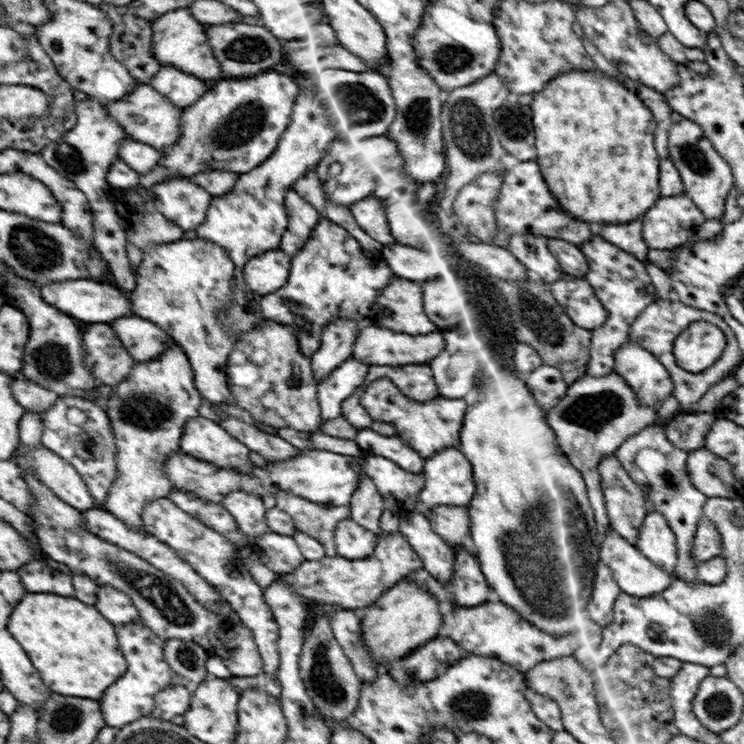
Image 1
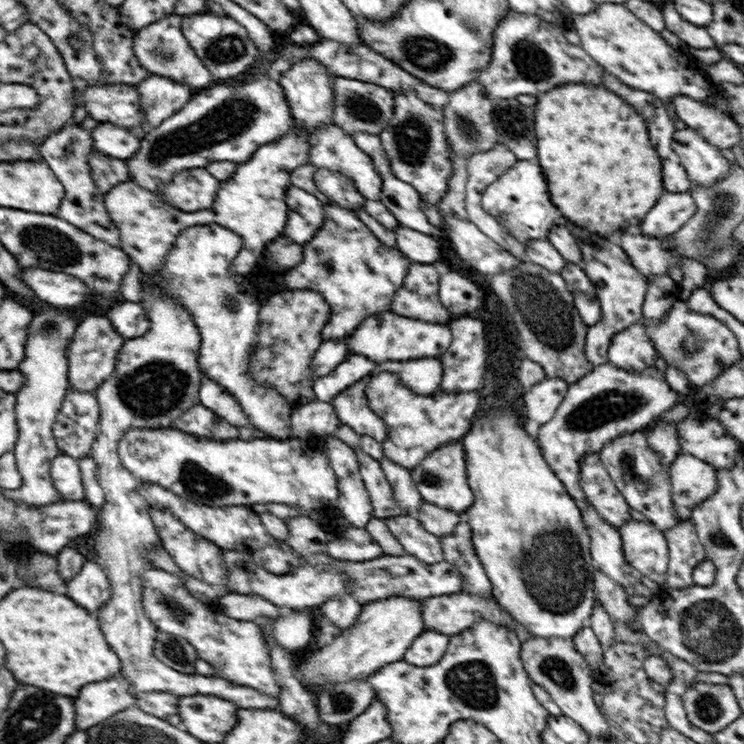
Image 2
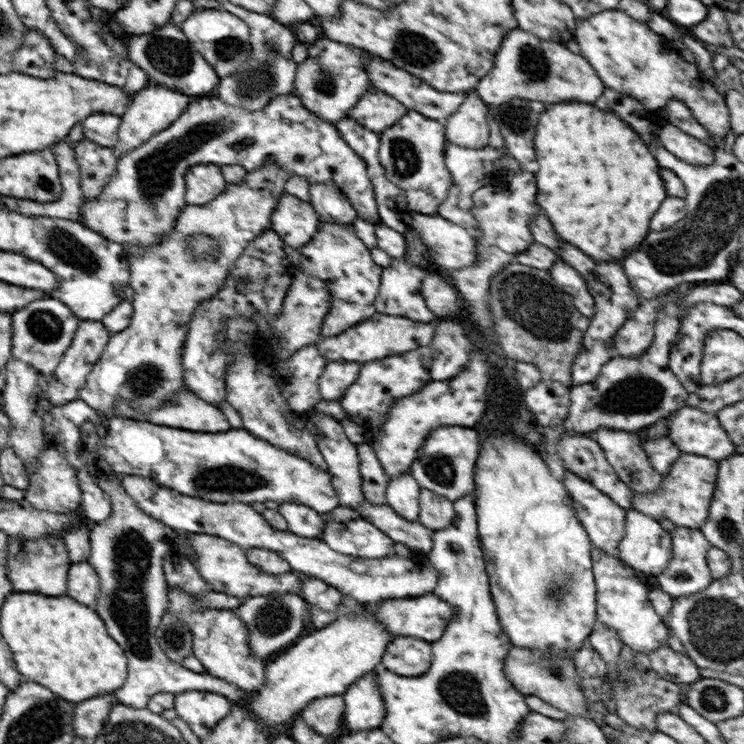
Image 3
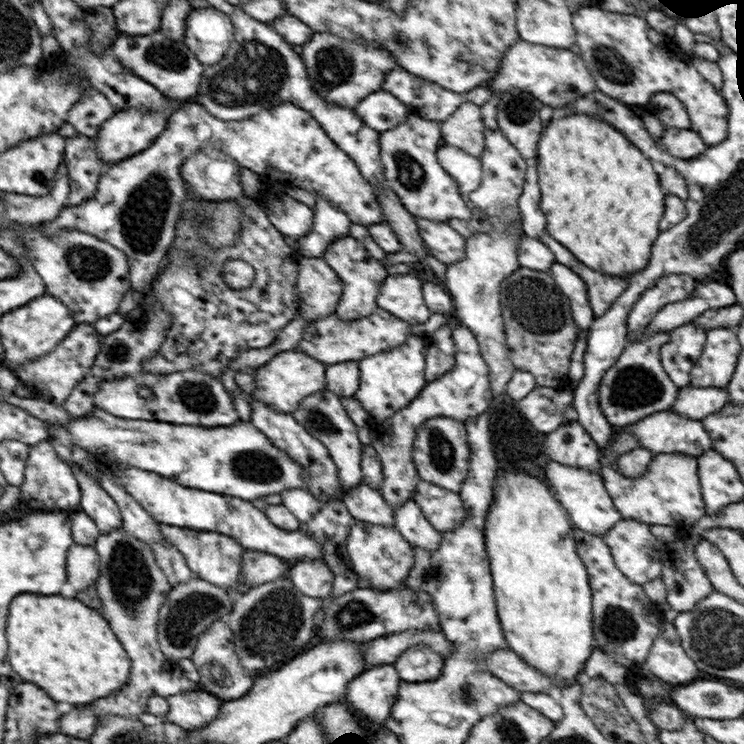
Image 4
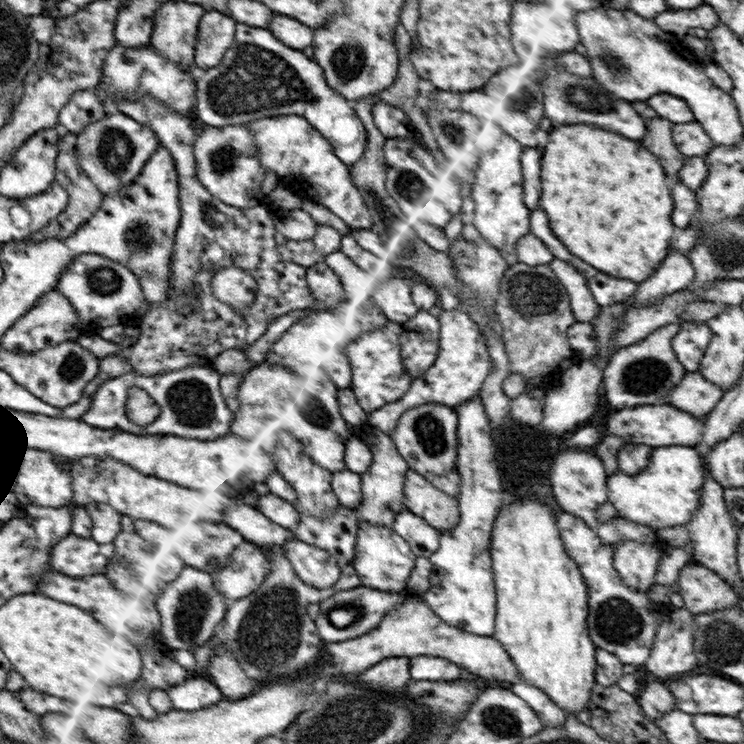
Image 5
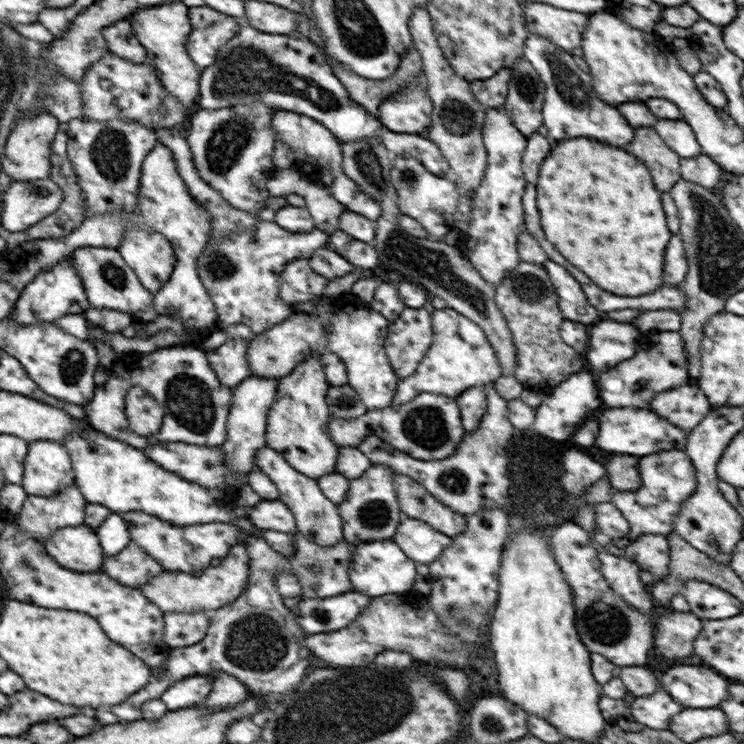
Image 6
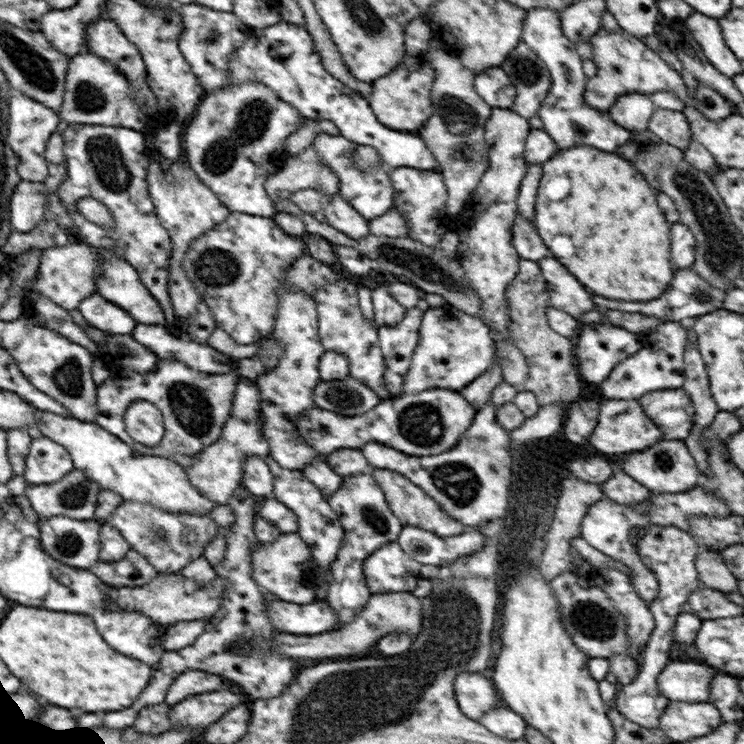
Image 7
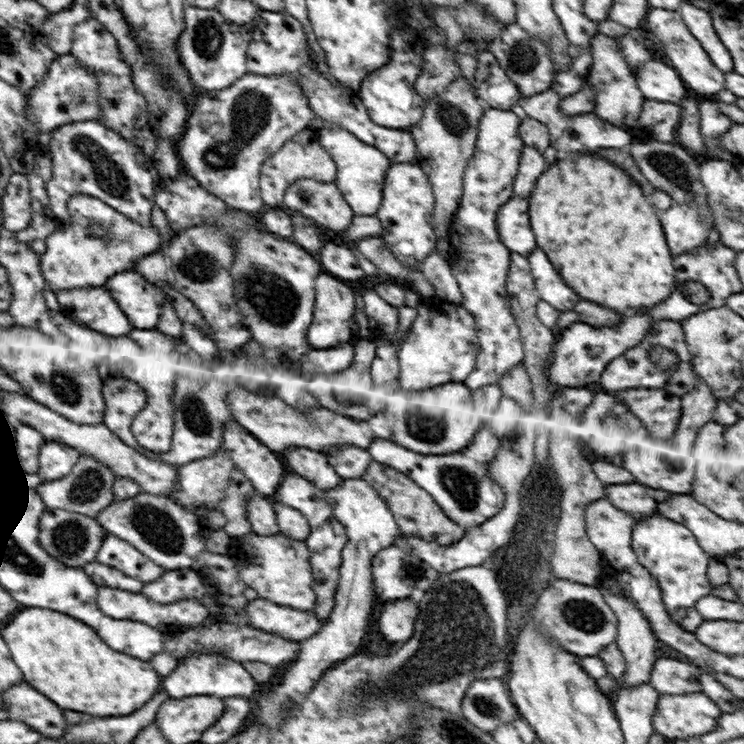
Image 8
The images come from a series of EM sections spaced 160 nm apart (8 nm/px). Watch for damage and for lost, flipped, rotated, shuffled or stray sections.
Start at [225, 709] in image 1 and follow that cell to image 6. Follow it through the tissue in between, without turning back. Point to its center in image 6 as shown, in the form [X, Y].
[191, 692]

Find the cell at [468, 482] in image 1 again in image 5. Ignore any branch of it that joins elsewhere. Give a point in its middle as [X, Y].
[431, 448]

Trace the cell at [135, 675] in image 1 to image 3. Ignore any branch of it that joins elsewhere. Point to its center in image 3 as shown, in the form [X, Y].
[89, 716]

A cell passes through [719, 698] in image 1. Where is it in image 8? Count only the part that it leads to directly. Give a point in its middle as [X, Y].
[672, 678]

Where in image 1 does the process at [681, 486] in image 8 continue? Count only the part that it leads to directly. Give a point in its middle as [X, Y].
[713, 475]

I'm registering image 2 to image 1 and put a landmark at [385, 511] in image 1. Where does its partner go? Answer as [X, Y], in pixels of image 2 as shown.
[379, 514]

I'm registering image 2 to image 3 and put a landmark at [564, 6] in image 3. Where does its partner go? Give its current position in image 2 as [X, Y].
[563, 0]

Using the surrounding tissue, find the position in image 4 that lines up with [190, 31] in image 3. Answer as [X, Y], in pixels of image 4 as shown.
[186, 28]

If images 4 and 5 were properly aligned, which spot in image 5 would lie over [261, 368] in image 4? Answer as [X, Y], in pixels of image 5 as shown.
[254, 374]

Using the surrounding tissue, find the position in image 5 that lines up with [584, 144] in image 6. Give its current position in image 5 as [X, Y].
[587, 141]

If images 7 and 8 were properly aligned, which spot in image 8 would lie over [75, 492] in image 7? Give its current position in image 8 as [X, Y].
[80, 493]

